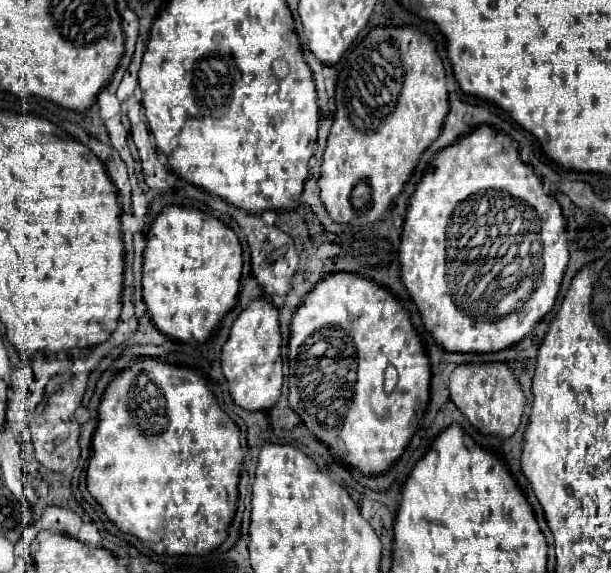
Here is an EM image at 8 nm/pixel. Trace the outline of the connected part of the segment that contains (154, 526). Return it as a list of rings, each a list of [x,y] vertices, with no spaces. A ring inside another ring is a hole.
[[[138,358],[128,370],[118,374],[108,390],[104,392],[104,398],[100,402],[100,424],[96,428],[96,434],[92,438],[92,458],[88,462],[88,492],[96,502],[102,506],[106,516],[126,534],[134,534],[142,540],[146,548],[150,548],[156,554],[166,556],[202,556],[212,550],[216,550],[228,536],[228,528],[232,524],[232,518],[236,514],[238,500],[238,478],[240,478],[240,466],[242,466],[242,448],[240,448],[240,430],[238,426],[226,416],[226,412],[218,406],[214,395],[209,389],[207,380],[192,368],[178,368],[174,364],[162,362],[160,358]]]

